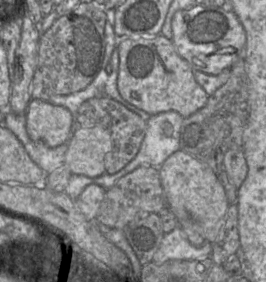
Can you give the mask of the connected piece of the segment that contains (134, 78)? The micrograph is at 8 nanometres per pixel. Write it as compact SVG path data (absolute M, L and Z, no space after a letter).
M161 34L153 37L126 38L119 42L117 50L119 53L117 88L121 97L132 105L150 115L175 111L183 118L194 114L206 105L209 95L195 80L194 70L177 52L171 39Z

